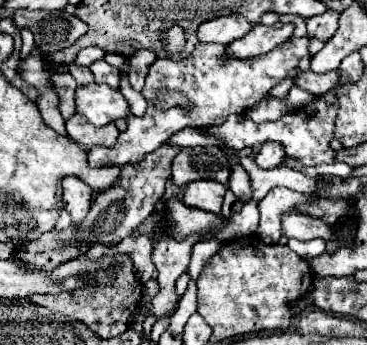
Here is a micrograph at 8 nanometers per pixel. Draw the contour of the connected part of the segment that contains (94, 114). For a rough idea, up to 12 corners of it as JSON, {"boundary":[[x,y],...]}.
{"boundary":[[106,84],[76,88],[76,114],[104,126],[130,114]]}

